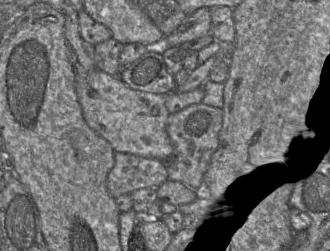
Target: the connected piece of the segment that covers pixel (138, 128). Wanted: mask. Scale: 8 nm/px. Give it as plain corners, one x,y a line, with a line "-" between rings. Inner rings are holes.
95,69
86,77
78,79
76,93
86,124
105,139
115,153
128,153
145,158
156,158
161,161
172,155
173,145
166,130
170,115
165,104
166,95
133,90
119,76
111,76
98,69

